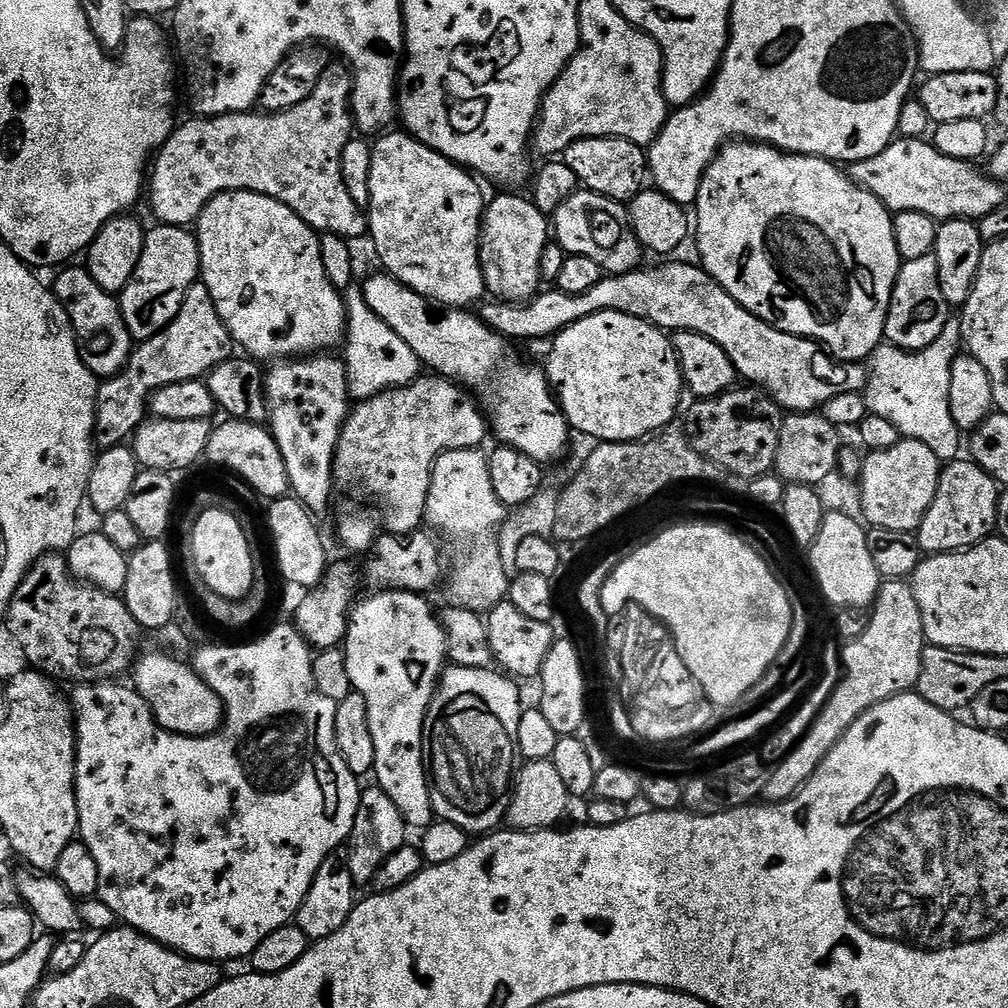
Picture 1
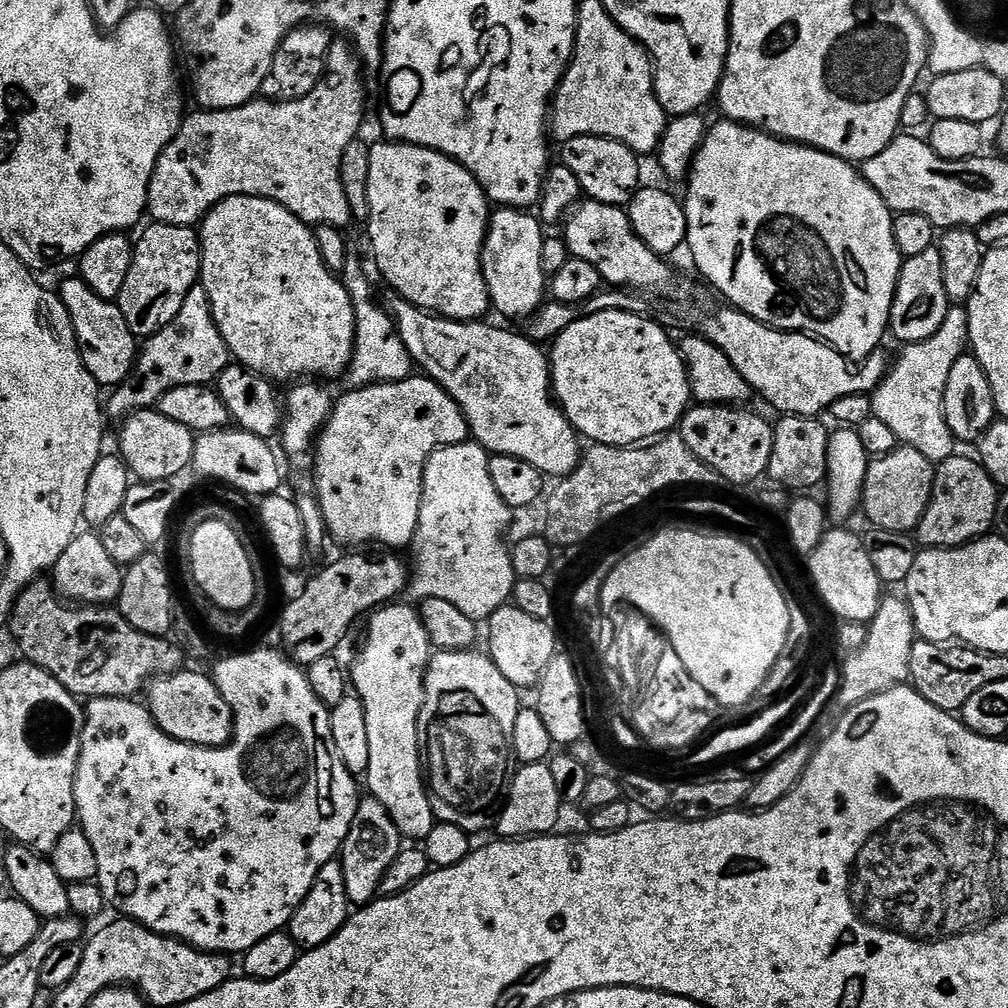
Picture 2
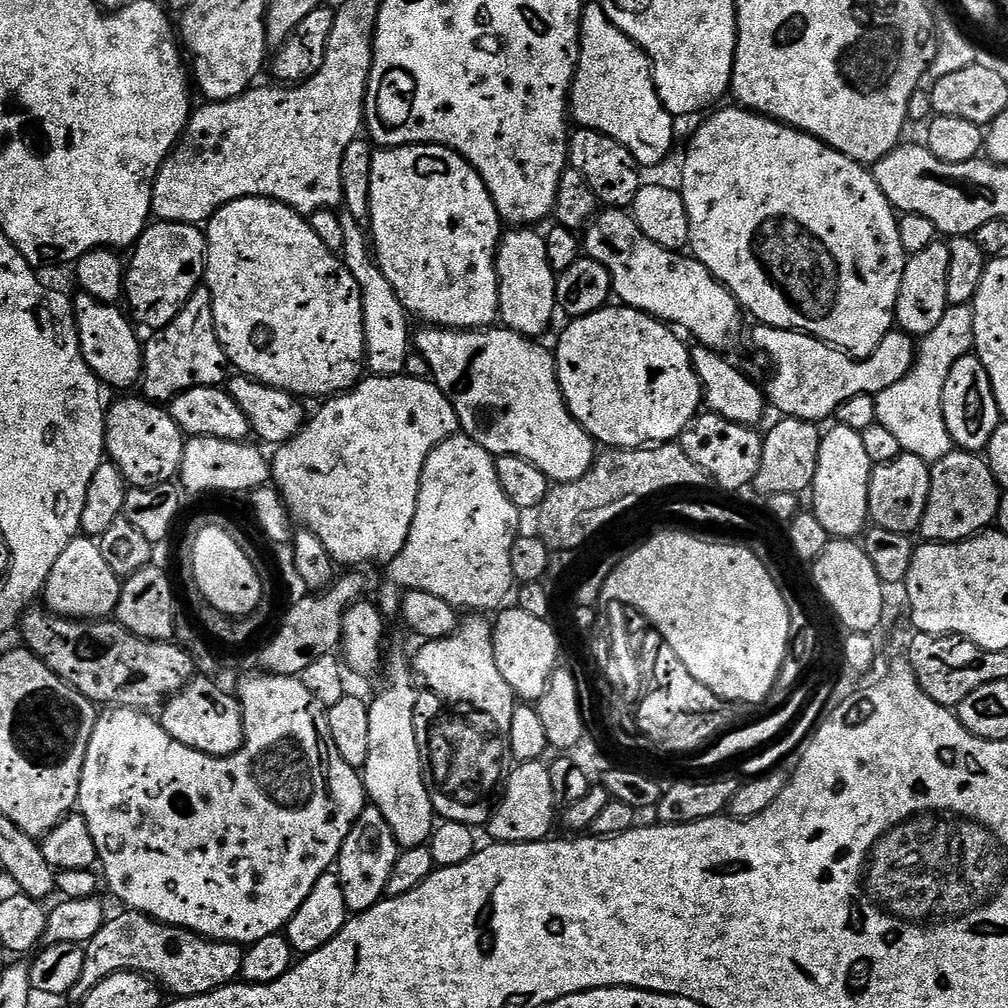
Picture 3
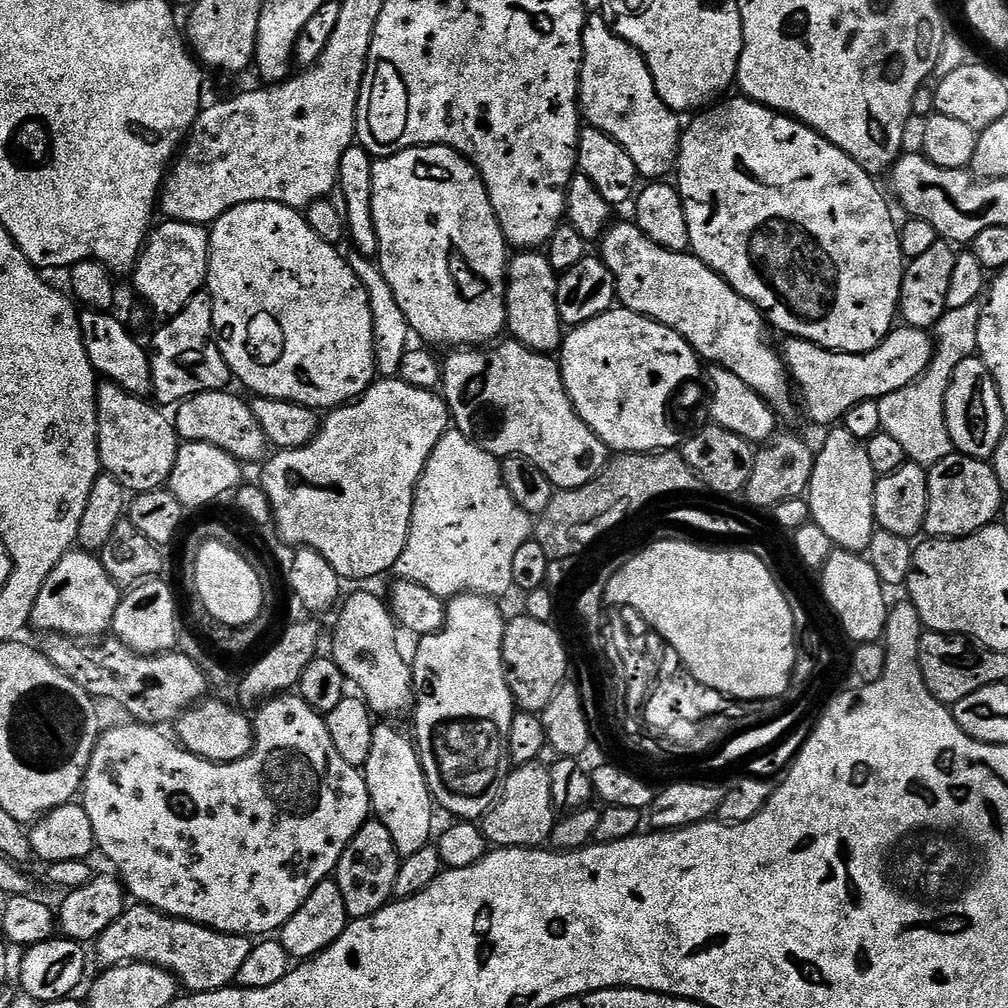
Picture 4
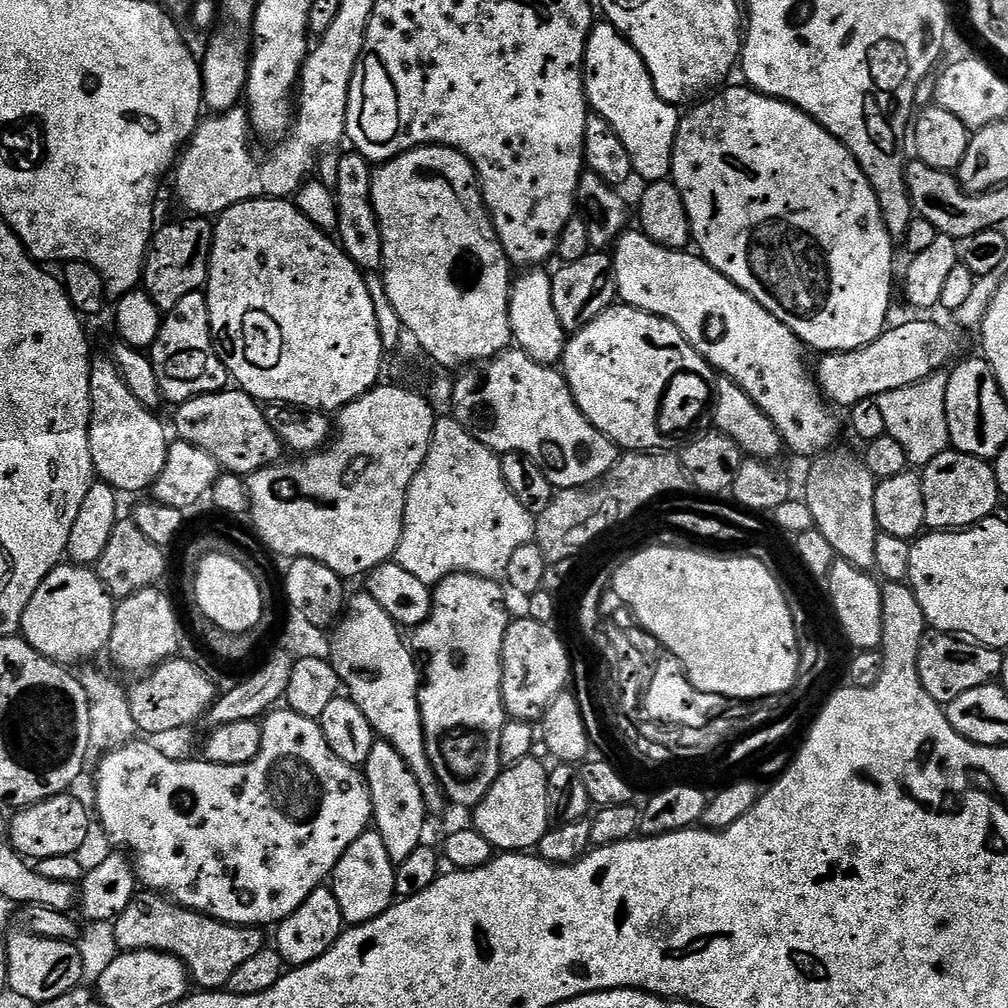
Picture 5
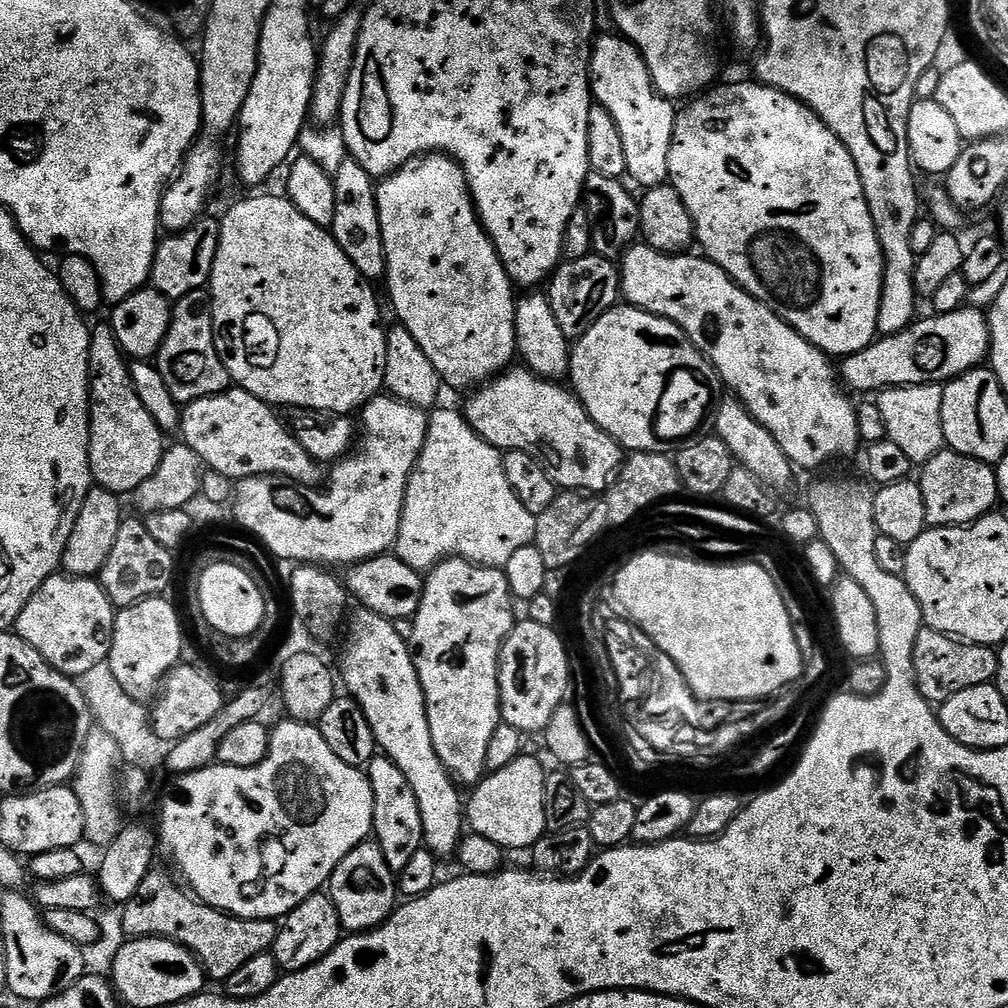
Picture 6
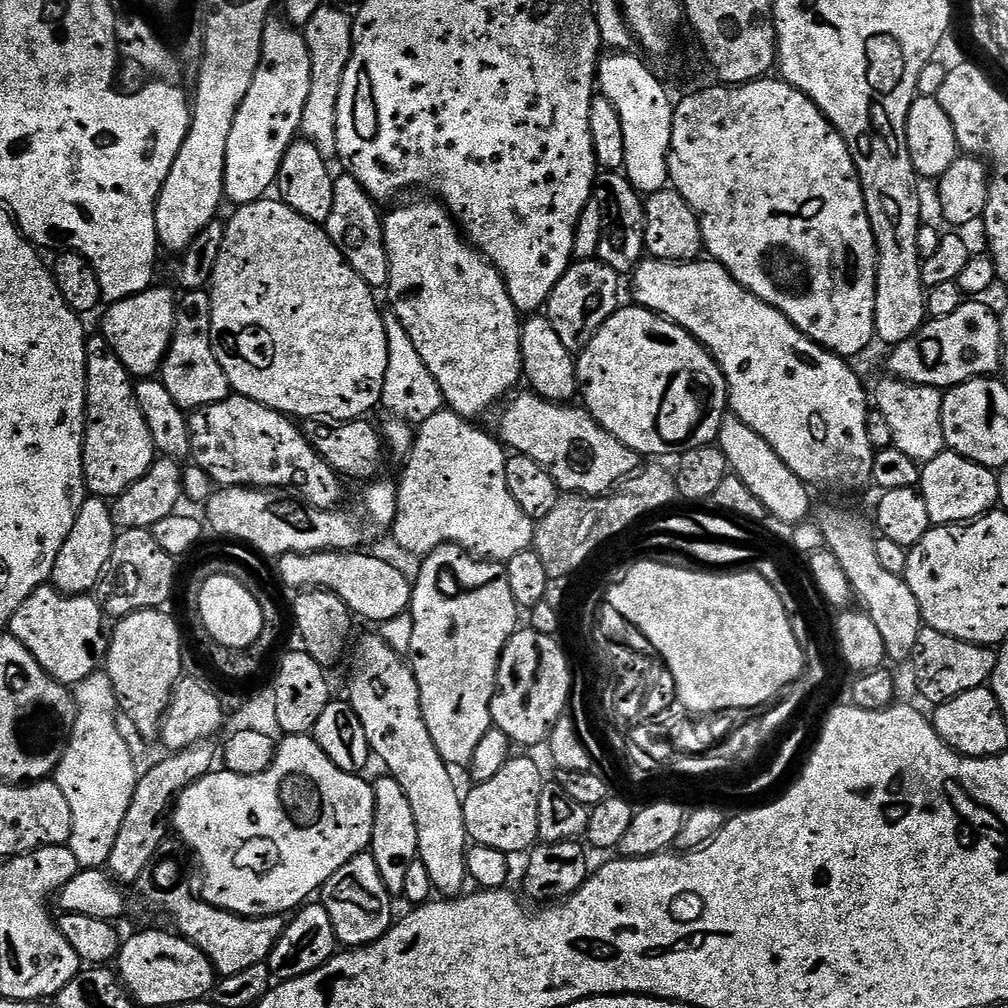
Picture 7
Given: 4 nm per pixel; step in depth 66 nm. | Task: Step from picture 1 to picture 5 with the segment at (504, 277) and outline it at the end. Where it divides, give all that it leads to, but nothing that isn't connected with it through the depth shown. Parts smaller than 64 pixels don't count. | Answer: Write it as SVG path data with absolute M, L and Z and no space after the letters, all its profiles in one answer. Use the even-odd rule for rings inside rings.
M528 270L525 276L517 275L508 298L508 313L515 347L536 364L559 365L564 358L566 333L558 314L554 310L554 290L552 277L544 270Z

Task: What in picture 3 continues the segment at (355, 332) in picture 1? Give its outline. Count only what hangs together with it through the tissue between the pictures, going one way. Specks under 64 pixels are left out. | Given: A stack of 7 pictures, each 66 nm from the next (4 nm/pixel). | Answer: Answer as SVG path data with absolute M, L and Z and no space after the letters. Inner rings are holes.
M341 207L337 211L337 216L339 218L339 222L341 223L342 235L345 237L345 241L343 242L343 250L341 252L343 262L348 270L350 270L352 276L354 276L354 280L358 282L359 288L362 290L362 306L363 306L363 334L364 334L364 345L365 345L365 365L367 369L373 374L377 376L394 376L394 375L401 375L405 371L405 364L408 360L408 348L410 352L410 347L412 344L412 329L410 330L408 326L408 320L410 321L409 313L406 312L405 308L401 304L401 300L394 294L393 287L390 286L389 280L386 278L384 274L382 274L379 265L376 263L375 259L373 258L370 244L368 241L367 233L363 228L363 225L357 222L357 219L354 218L354 214L351 214L350 210L345 207Z

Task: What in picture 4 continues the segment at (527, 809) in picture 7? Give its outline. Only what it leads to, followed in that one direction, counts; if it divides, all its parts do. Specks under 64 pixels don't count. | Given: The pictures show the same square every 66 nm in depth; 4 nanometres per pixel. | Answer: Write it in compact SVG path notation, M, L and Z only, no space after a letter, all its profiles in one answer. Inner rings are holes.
M544 762L521 764L513 767L502 782L500 797L492 806L492 811L483 817L484 838L496 848L538 848L549 843L552 827L558 819L557 809L552 802L552 773Z

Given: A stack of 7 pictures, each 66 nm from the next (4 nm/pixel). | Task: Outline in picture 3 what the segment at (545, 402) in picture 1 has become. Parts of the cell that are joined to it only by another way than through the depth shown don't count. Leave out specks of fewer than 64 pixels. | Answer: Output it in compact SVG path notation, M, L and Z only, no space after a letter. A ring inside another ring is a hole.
M424 326L421 327L421 332L418 331L414 336L414 348L420 351L420 356L422 359L428 363L428 368L432 373L430 373L430 379L433 384L437 384L442 390L442 394L446 394L446 398L450 402L450 406L454 406L454 414L458 414L458 422L460 423L460 432L463 435L468 436L474 442L478 444L480 447L484 447L486 451L492 453L494 457L497 456L517 456L518 458L526 458L526 462L530 462L534 466L538 466L538 470L542 470L542 474L546 474L548 476L549 481L559 482L561 484L565 484L566 482L570 482L571 480L577 480L578 478L582 478L588 471L590 470L590 466L593 462L595 462L598 455L598 444L597 441L592 439L590 433L583 428L578 421L570 414L570 410L568 409L568 404L564 400L564 395L562 394L562 390L560 389L560 383L558 382L558 374L556 373L556 357L553 355L551 351L548 352L546 349L540 345L540 342L537 342L535 339L529 338L527 336L523 336L522 334L518 334L514 330L510 330L509 328L505 328L503 326L489 326L487 328L482 328L479 330L457 330L455 328L437 328L435 326Z

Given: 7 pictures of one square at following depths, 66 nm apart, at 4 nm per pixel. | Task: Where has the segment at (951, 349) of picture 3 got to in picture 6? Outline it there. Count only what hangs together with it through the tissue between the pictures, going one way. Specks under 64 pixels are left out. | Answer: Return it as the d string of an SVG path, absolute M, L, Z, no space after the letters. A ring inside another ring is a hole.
M911 384L905 388L886 388L875 397L886 422L887 440L894 442L914 466L923 466L945 447L942 430L942 394L944 384Z

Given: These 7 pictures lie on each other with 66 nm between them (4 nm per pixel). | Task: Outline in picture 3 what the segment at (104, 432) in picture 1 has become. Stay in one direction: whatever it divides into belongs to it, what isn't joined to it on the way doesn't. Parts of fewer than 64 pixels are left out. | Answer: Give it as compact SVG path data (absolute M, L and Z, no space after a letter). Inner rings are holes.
M207 286L194 290L186 306L165 328L153 331L143 345L144 374L142 377L143 399L153 402L171 402L178 394L191 388L206 386L215 388L226 380L224 368L229 367L228 355L218 342L214 326L212 295Z

